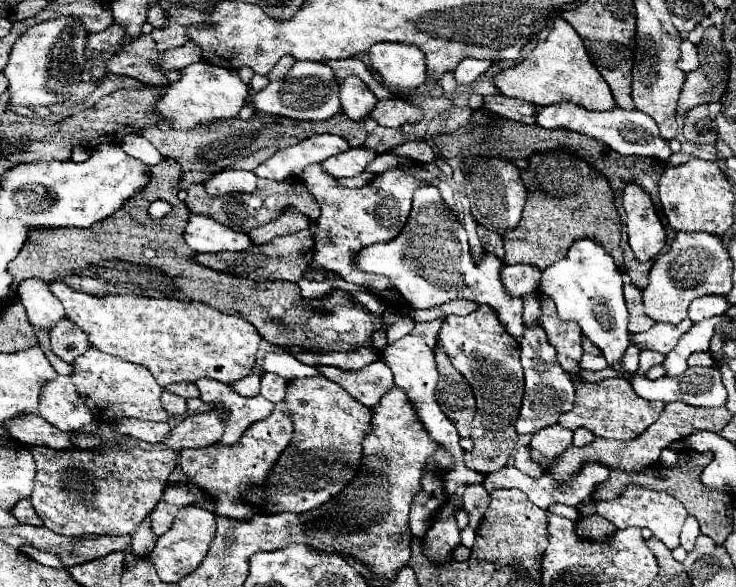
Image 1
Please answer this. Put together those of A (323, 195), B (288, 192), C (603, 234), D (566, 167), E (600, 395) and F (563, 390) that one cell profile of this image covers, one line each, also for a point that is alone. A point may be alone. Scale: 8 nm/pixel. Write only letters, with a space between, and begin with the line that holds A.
A
B
C D
E
F

